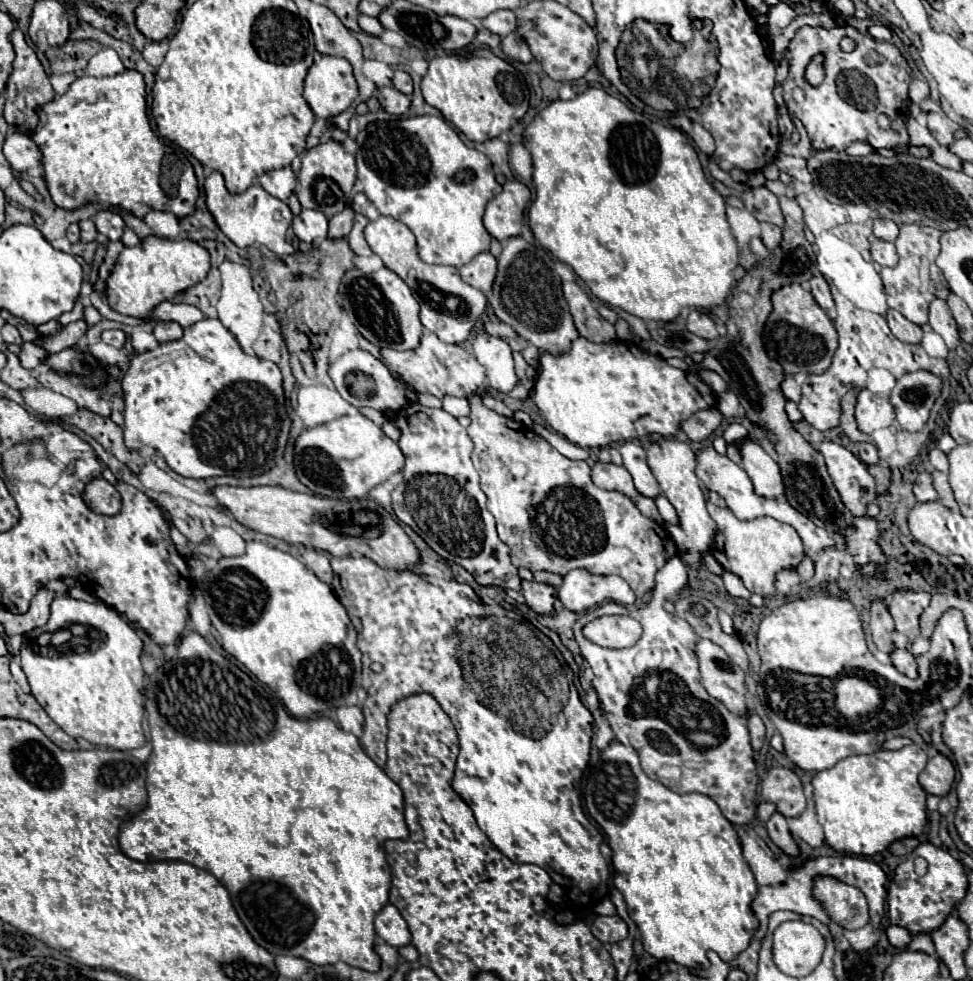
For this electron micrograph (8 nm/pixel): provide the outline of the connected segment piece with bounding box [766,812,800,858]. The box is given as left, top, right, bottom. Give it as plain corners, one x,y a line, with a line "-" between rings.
778,812
772,814
772,818
766,822
766,830
772,838
772,842
782,850
786,852
788,856
798,856
800,850
798,850
798,844
794,842
790,830
788,830
788,824
786,824
786,818
784,816
778,816

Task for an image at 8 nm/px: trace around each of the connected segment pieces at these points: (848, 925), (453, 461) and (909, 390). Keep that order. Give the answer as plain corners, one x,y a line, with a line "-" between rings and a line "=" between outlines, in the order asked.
816,878
814,896
842,928
858,930
868,924
868,904
858,888
834,878
=
410,404
406,410
400,412
400,416
406,418
406,432
400,432
398,446
406,462
402,468
404,480
392,492
394,514
402,522
406,522
414,532
418,532
426,540
426,544
432,550
436,550
442,558
464,566
476,578
478,584
482,586
502,584
512,590
520,590
520,576
518,576
518,570
510,562
510,548
498,538
494,516
486,508
486,496
480,490
478,472
470,460
474,444
468,438
466,428
462,428
460,422
442,408
436,410
436,408
426,408
420,404
=
910,372
896,380
896,386
892,388
892,394
890,394
890,404
896,410
896,420
902,430
918,432
924,428
928,414
934,406
934,400
940,396
940,386
942,386
942,380
930,372

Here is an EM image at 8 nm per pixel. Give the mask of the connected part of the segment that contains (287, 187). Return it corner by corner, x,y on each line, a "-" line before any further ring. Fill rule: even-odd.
290,166
280,168
280,170
272,170
266,172
258,178
258,184
272,196
280,198
280,200
288,200
288,196
294,192
296,188
296,176
292,172

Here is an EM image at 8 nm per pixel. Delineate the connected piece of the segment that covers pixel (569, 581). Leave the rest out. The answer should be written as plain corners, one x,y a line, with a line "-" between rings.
570,570
558,590
558,598
570,612
586,612
606,600
632,606
636,596
620,576
596,576
586,570

